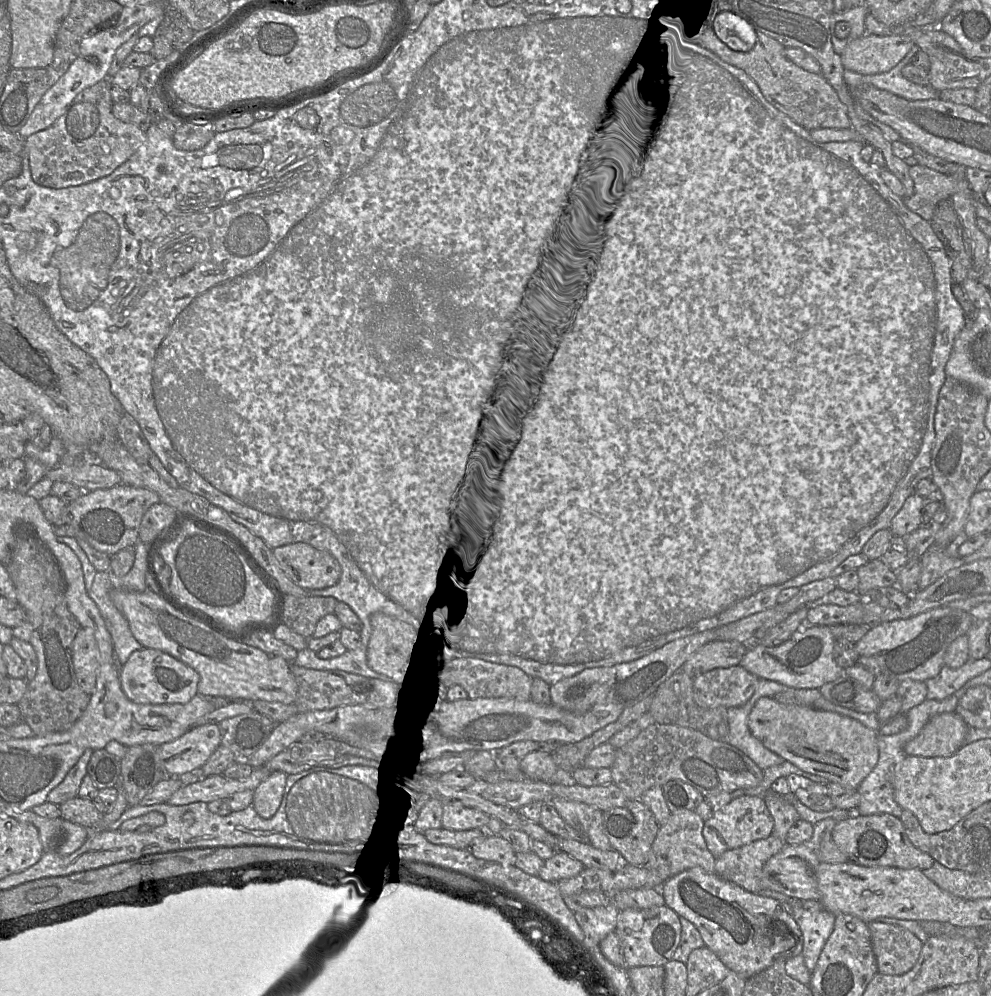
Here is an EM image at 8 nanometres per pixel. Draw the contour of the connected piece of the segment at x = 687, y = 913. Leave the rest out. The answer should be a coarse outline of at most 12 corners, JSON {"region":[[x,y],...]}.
{"region":[[715,872],[664,882],[665,905],[745,979],[802,952],[786,904]]}

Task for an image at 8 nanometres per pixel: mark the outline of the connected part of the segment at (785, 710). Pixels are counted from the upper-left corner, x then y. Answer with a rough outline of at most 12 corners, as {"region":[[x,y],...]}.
{"region":[[761,697],[752,735],[805,772],[857,790],[878,732]]}

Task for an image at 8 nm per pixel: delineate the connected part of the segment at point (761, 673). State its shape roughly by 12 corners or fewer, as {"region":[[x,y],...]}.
{"region":[[827,625],[751,644],[740,666],[759,679],[819,689],[845,673]]}

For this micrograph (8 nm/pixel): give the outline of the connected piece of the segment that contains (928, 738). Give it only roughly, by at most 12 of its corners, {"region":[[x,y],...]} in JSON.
{"region":[[955,712],[931,718],[904,746],[909,756],[948,757],[969,726]]}

